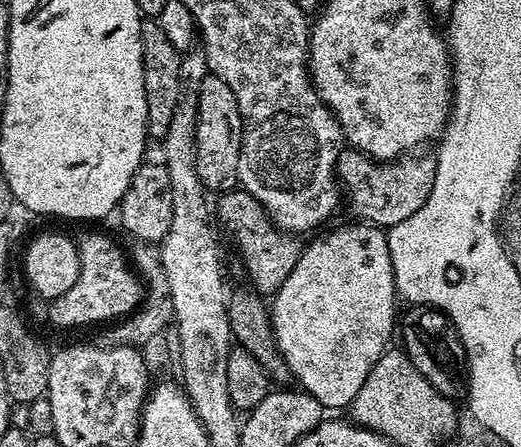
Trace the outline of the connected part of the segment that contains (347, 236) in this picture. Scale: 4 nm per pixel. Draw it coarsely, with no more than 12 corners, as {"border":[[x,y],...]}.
{"border":[[387,231],[305,243],[270,300],[295,383],[347,409],[398,324]]}

